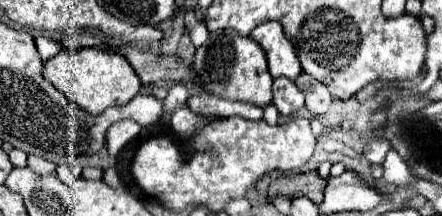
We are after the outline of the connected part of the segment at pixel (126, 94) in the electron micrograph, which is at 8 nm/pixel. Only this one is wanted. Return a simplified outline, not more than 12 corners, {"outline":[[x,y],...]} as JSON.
{"outline":[[62,49],[42,77],[92,115],[142,83],[128,59]]}

